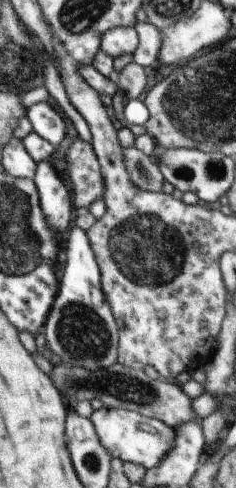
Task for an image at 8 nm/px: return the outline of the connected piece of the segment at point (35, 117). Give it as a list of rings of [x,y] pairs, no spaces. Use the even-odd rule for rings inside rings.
[[[41,102],[31,106],[26,111],[25,119],[39,138],[58,147],[65,138],[65,123],[49,103]]]

